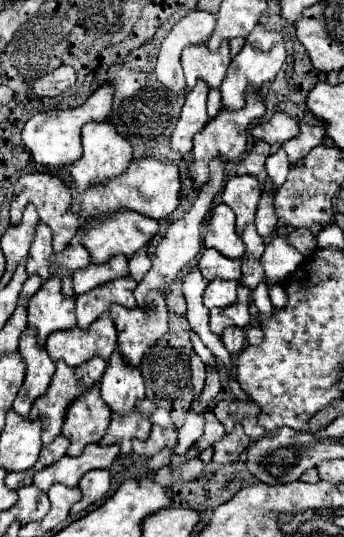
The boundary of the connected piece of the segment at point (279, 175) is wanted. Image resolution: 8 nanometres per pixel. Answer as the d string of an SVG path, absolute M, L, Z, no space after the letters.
M280 149L276 153L272 153L268 159L266 159L266 171L268 171L268 177L272 179L274 187L280 189L282 183L286 181L286 175L290 171L290 161L286 157L286 153Z

